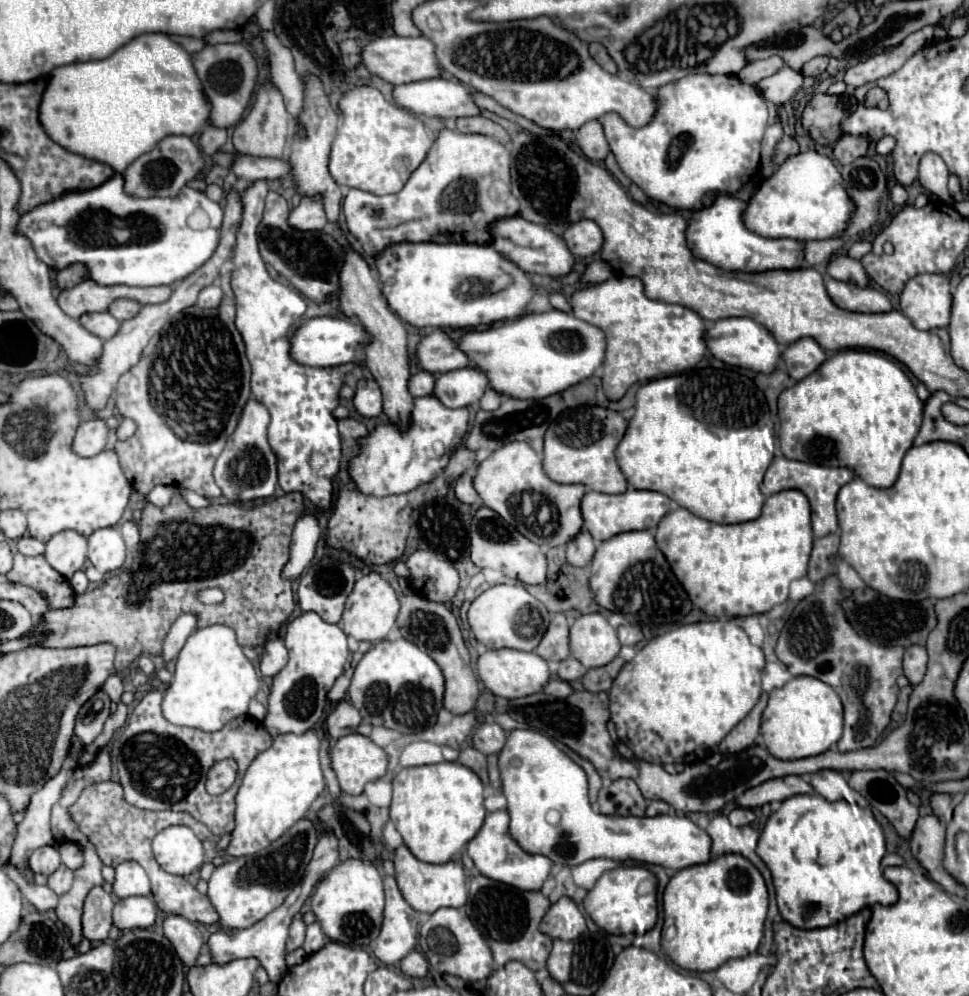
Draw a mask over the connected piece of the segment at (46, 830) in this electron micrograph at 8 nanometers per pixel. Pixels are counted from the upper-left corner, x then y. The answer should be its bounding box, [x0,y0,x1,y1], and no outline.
[10,754,76,880]

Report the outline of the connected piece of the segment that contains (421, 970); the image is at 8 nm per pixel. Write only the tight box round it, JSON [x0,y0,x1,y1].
[400,952,428,978]

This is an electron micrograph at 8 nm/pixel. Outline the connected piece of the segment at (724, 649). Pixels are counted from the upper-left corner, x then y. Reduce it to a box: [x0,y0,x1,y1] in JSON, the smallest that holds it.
[608,620,764,764]

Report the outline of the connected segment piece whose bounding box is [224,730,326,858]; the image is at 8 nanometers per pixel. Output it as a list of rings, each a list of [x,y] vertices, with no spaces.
[[[310,730],[302,736],[296,734],[276,736],[272,746],[254,758],[236,794],[236,828],[232,830],[230,846],[224,852],[226,856],[230,858],[252,856],[268,848],[296,820],[300,820],[306,814],[312,802],[326,788],[318,752],[320,740],[316,738],[314,730]]]

